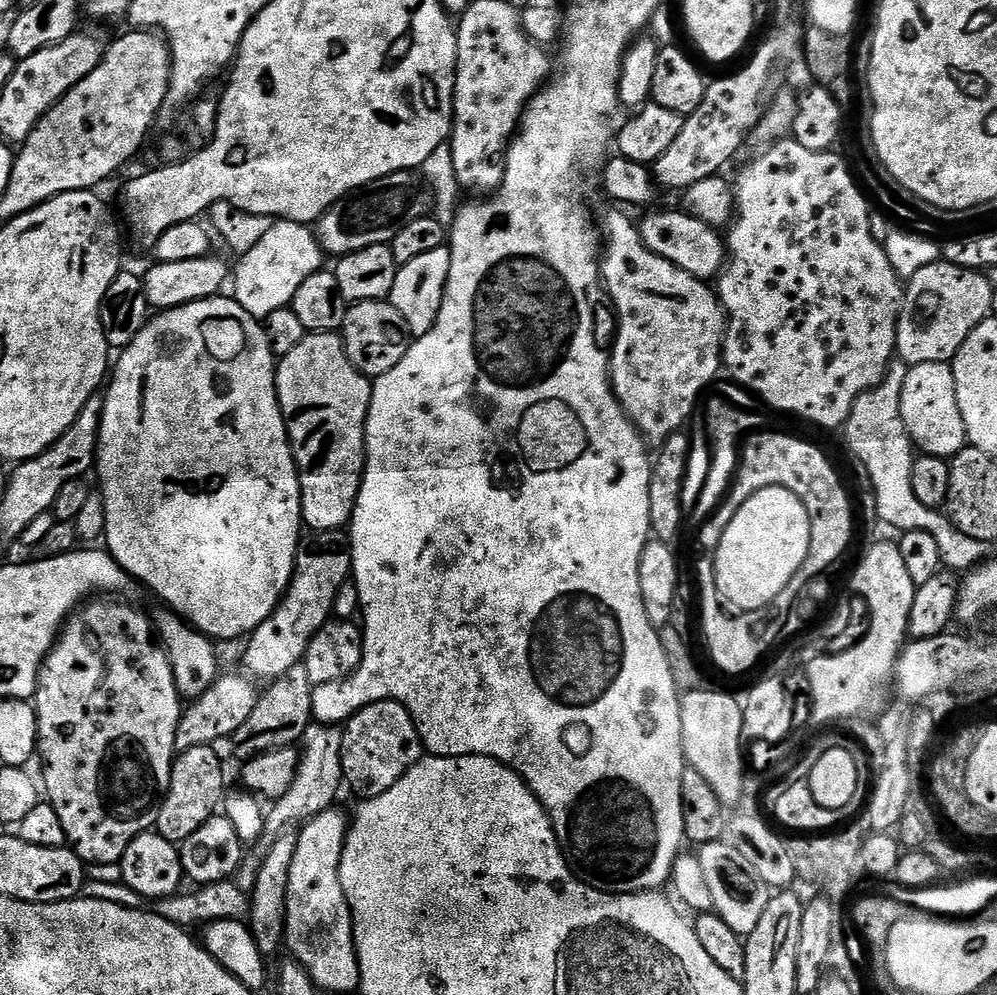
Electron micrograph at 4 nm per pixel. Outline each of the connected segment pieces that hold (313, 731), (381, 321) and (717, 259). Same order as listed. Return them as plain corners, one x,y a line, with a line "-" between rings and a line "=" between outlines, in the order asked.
313,723
307,728
302,741
302,751
300,764
296,768
294,782
291,783
290,790
286,794
273,801
267,811
267,826
265,831
270,834
280,834
294,824
301,825
307,823
319,813
327,812
337,801
336,798
340,790
344,788
344,771
341,764
343,731
335,725
=
371,300
349,307
344,319
342,339
350,362
365,376
375,378
394,370
394,366
406,358
410,333
402,322
402,314
398,314
392,304
387,300
=
683,210
677,212
652,212
644,221
639,221
640,240
658,258
666,258
674,266
686,270
694,278
712,282
724,271
726,263
726,240
717,229

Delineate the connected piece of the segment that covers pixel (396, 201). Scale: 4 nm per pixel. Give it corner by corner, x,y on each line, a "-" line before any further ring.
395,172
334,202
334,206
326,210
314,228
325,253
329,257
339,258
366,250
366,246
391,245
402,226
429,215
434,208
434,197
423,183
412,185
412,178
412,172

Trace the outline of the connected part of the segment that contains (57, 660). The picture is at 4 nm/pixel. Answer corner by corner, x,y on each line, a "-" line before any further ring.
96,598
77,608
68,617
56,643
52,646
52,651
48,653
48,657
44,659
44,664
40,667
40,677
36,683
34,697
40,727
38,756
39,759
44,759
42,788
45,793
48,791
47,803
52,804
54,810
58,810
58,819
62,822
62,830
66,830
66,838
72,851
77,852
88,866
92,864
119,865
120,859
126,854
126,846
130,846
130,842
134,842
134,838
138,838
143,832
155,829
158,814
162,810
162,802
170,786
172,761
177,755
176,735
182,711
182,697
176,685
172,660
168,657
163,643
158,639
153,617
139,612
132,604
124,603
128,602
121,602
116,598

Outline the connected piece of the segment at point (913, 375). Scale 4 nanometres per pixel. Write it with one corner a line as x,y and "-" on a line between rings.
922,362
911,365
902,386
900,409
902,422
913,445
923,455
951,461
968,444
966,422
962,422
962,410
958,410
958,394
951,363

